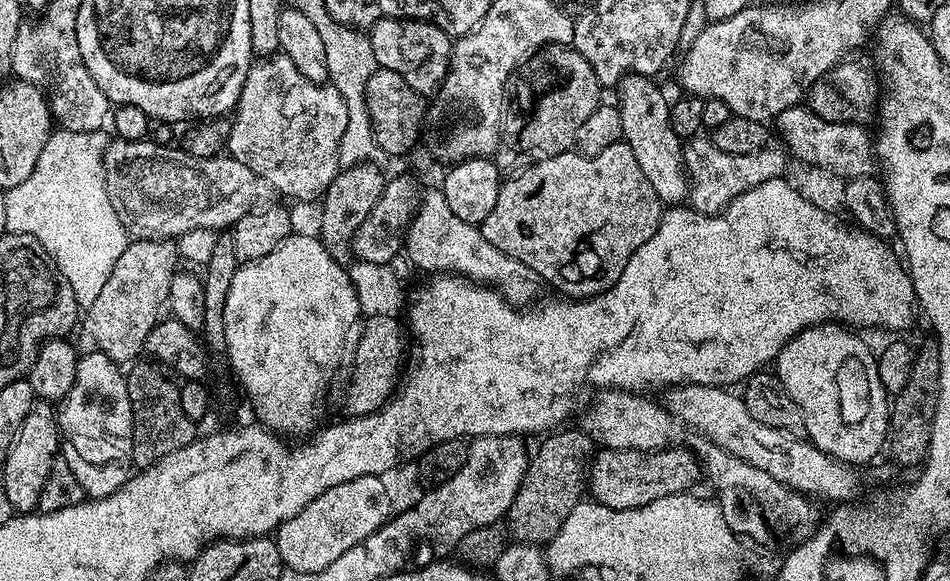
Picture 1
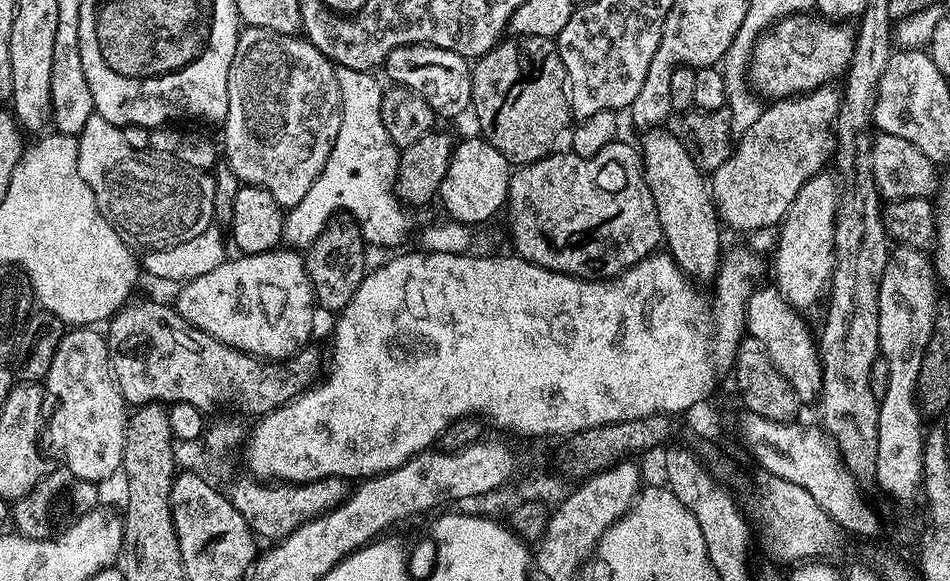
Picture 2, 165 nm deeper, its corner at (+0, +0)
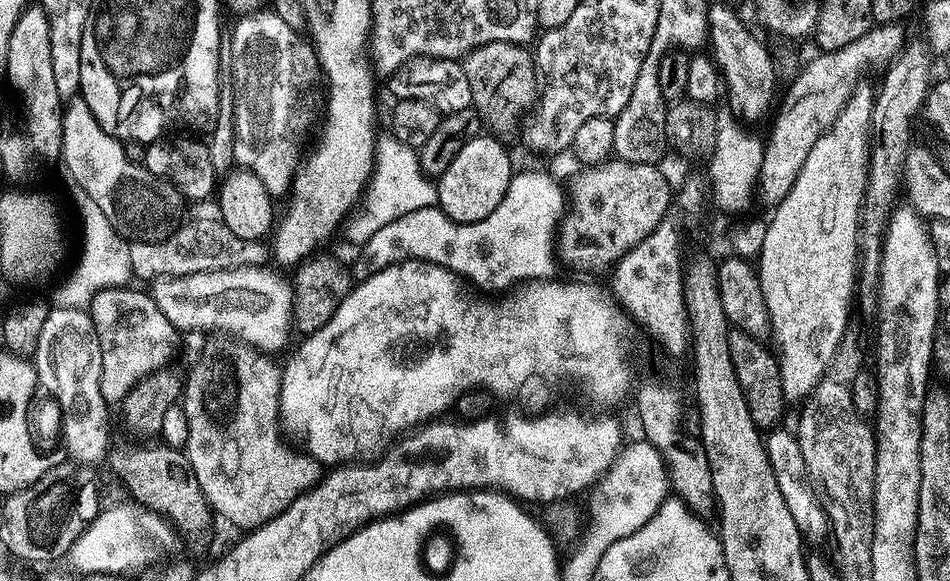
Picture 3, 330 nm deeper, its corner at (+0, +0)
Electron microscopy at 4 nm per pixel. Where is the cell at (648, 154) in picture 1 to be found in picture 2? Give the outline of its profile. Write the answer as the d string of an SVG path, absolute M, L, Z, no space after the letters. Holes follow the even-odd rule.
M657 126L645 131L642 159L644 177L650 186L654 206L658 210L660 235L666 245L667 255L678 265L685 276L693 281L711 281L720 271L720 228L722 221L717 213L705 173L690 158L686 146L675 131L667 132L667 127Z

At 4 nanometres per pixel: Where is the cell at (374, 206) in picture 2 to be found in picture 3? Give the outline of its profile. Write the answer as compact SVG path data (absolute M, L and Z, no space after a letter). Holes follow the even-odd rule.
M395 138L387 139L381 139L377 145L374 171L366 189L366 199L362 204L364 210L352 224L350 222L347 225L348 236L356 246L365 244L373 234L382 230L382 226L402 218L404 214L431 208L437 203L436 184L420 169L417 149L406 146Z

